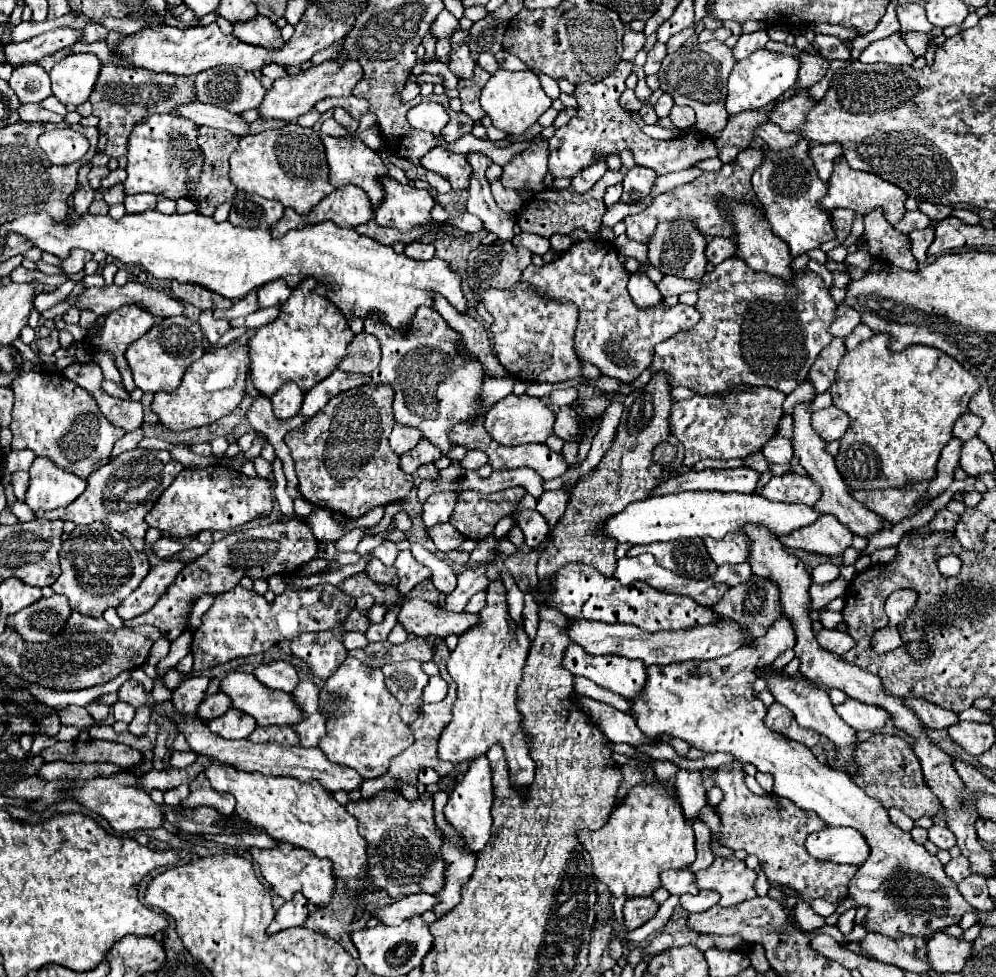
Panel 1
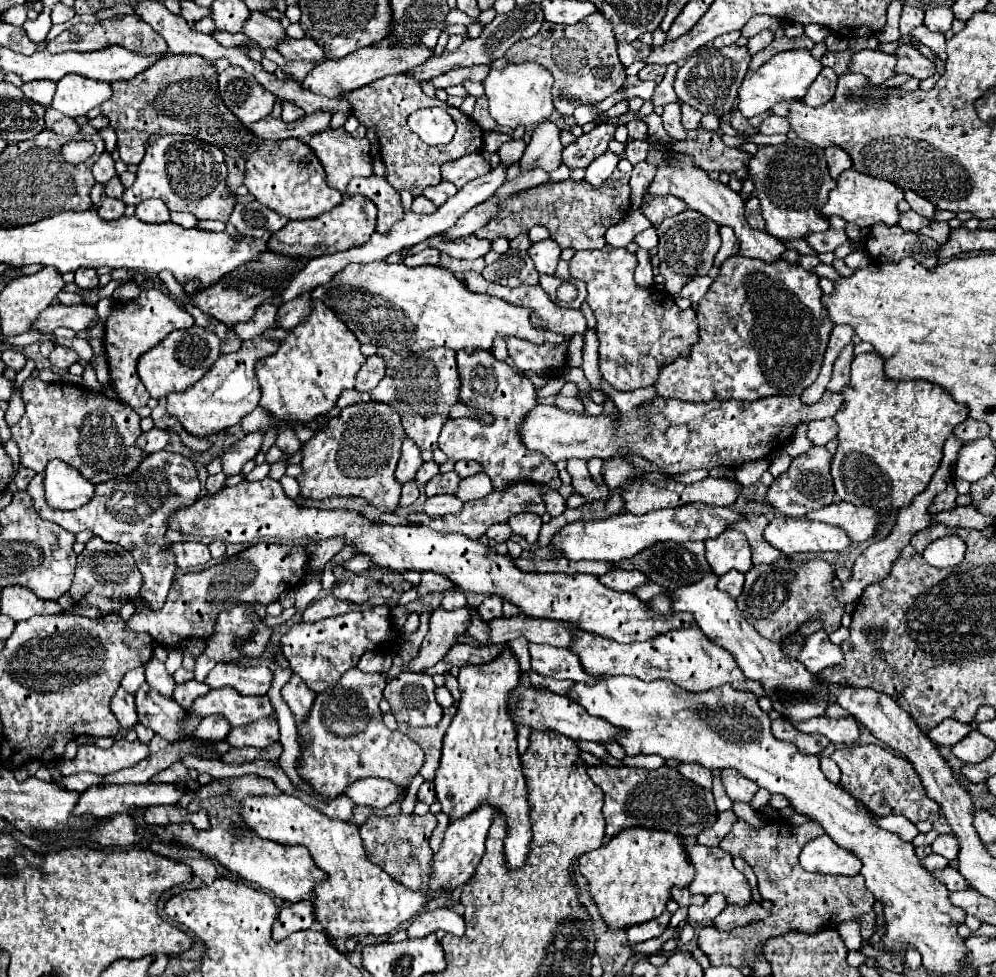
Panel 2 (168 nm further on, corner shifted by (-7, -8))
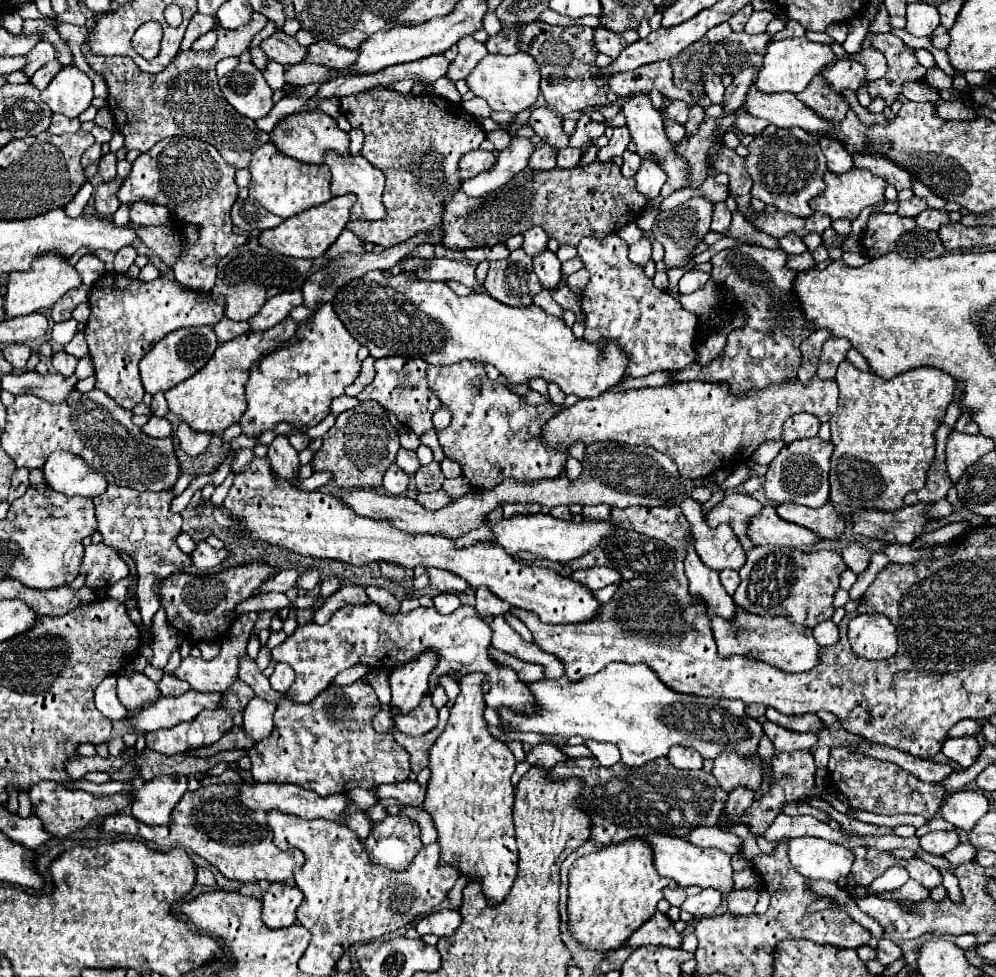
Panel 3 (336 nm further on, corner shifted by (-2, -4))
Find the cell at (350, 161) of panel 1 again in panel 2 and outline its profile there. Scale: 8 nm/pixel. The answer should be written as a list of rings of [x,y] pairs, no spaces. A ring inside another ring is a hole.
[[[327,128],[305,140],[315,152],[327,174],[327,184],[343,194],[349,180],[355,176],[371,176],[369,142],[355,140],[345,128]]]

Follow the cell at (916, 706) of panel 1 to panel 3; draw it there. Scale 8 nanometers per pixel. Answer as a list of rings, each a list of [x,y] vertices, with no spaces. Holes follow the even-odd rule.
[[[960,720],[948,730],[948,736],[950,738],[954,738],[954,736],[974,736],[978,730],[980,730],[980,724],[976,720]]]

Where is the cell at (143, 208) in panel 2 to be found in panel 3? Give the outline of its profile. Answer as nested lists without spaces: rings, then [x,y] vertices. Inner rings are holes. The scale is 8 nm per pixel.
[[[134,202],[130,208],[130,220],[142,226],[162,226],[168,222],[168,216],[170,212],[166,210],[166,206],[160,206],[160,204]]]

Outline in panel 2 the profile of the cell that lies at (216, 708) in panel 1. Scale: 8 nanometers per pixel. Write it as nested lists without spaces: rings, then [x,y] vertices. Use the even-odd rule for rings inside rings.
[[[213,714],[213,716],[207,716],[199,722],[199,726],[191,732],[193,738],[199,738],[199,740],[213,740],[213,742],[219,742],[219,740],[225,740],[227,734],[229,734],[231,726],[229,722],[219,716],[219,714]]]

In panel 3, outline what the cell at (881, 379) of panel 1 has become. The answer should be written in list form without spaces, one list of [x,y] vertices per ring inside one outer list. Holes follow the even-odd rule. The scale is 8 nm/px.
[[[844,360],[840,366],[838,366],[838,372],[836,372],[836,384],[838,384],[838,390],[840,390],[840,402],[838,402],[838,410],[836,414],[830,418],[830,430],[832,430],[832,444],[834,444],[834,452],[832,452],[832,468],[830,468],[830,500],[834,504],[838,504],[840,508],[844,510],[898,510],[904,506],[904,496],[908,492],[914,492],[914,490],[920,490],[924,484],[926,484],[926,472],[934,460],[934,432],[938,430],[940,426],[940,418],[942,414],[946,412],[948,404],[952,402],[954,398],[954,380],[936,370],[936,368],[914,368],[914,370],[908,370],[906,374],[900,374],[892,380],[882,380],[878,378],[874,372],[862,372],[858,370],[856,366],[852,366],[852,362]]]

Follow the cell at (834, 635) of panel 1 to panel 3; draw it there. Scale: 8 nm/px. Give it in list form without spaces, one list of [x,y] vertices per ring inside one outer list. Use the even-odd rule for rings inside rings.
[[[736,610],[736,614],[738,614],[738,622],[734,622],[734,626],[738,626],[742,634],[730,634],[730,626],[726,626],[722,618],[714,618],[712,622],[718,652],[722,652],[724,656],[730,656],[730,654],[744,656],[746,650],[754,650],[754,654],[758,654],[762,662],[776,666],[784,672],[808,672],[814,666],[818,666],[820,644],[816,642],[810,628],[786,622],[786,618],[758,618],[754,614],[746,614],[744,610]]]

